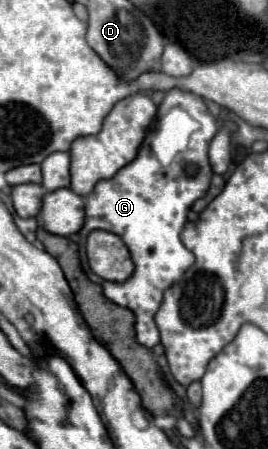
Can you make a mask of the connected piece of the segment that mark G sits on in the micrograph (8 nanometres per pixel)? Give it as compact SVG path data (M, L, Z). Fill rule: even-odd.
M174 88L166 94L164 102L158 108L158 114L166 114L174 106L184 108L194 120L200 122L200 130L194 132L194 140L190 140L188 150L178 154L170 166L160 166L158 158L148 148L142 148L144 158L150 158L150 164L138 164L138 156L136 156L136 160L124 166L114 178L98 182L86 198L86 206L84 206L86 222L78 232L80 260L86 274L90 272L90 268L84 262L86 260L84 242L86 242L86 234L90 234L92 230L108 230L112 234L118 234L126 242L126 246L130 246L130 254L136 266L130 280L122 284L114 284L96 278L96 284L102 286L102 292L108 300L134 312L136 340L146 348L152 348L160 342L158 328L154 324L154 314L162 302L162 292L166 290L166 286L172 286L172 282L176 282L180 274L186 272L188 266L194 264L194 254L190 254L190 250L186 250L186 246L182 244L180 232L186 222L190 206L198 198L202 198L210 186L212 170L208 164L208 144L218 132L218 122L210 114L210 110L206 108L200 96ZM190 164L198 168L194 176L186 176L184 172L186 166Z

